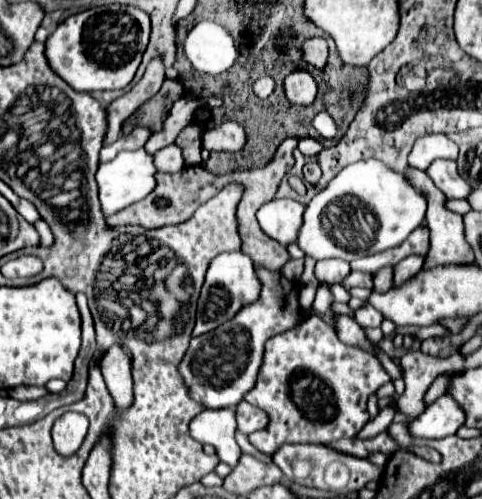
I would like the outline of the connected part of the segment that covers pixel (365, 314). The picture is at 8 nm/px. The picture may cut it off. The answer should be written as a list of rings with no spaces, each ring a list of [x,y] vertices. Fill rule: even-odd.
[[[370,304],[364,306],[364,308],[360,308],[360,310],[356,310],[356,322],[362,328],[364,326],[380,326],[382,320],[384,320],[384,316],[378,310],[374,310]]]

